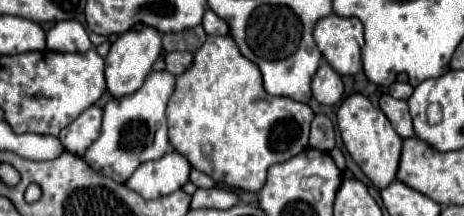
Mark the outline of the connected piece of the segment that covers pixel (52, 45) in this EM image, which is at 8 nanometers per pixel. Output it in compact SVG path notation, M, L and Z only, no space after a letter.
M64 21L56 23L46 35L46 47L50 51L68 51L68 53L84 53L92 49L92 41L82 23Z

